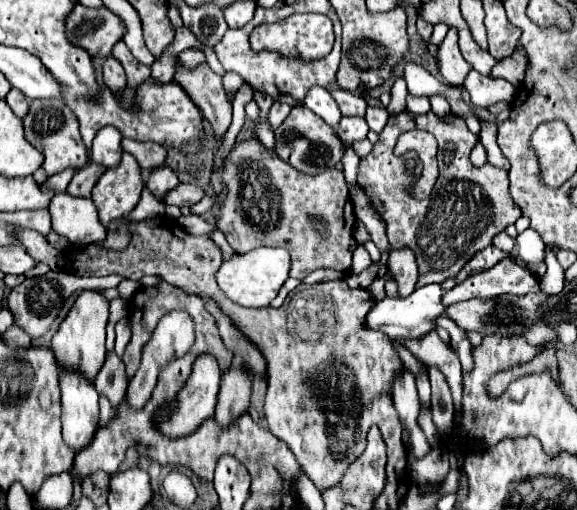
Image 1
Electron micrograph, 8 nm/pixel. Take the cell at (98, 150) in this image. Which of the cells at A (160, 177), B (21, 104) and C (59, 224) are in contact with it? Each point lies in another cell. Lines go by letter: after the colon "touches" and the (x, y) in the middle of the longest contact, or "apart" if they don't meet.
A: apart
B: apart
C: apart

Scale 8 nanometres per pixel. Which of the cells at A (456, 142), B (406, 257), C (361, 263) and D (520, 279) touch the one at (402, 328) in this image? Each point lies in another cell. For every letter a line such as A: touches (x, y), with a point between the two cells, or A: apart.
A: touches (429, 283)
B: touches (408, 295)
C: apart
D: touches (441, 301)

